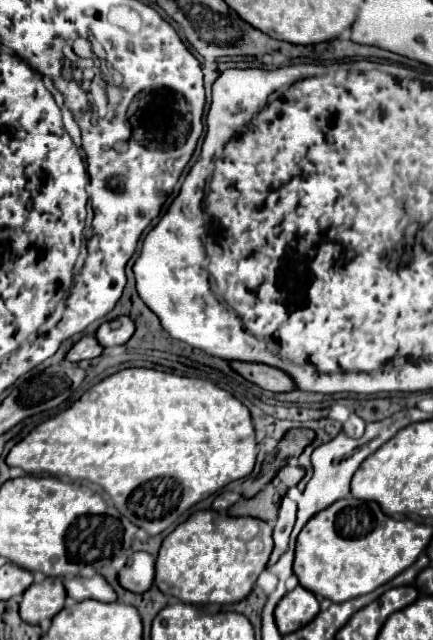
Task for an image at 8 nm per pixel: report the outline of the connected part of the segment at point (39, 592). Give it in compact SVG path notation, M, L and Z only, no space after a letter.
M46 578L40 584L32 584L24 592L24 598L20 602L20 616L28 624L38 624L42 618L54 618L64 608L64 602L66 602L66 588L64 588L62 580L60 578Z

